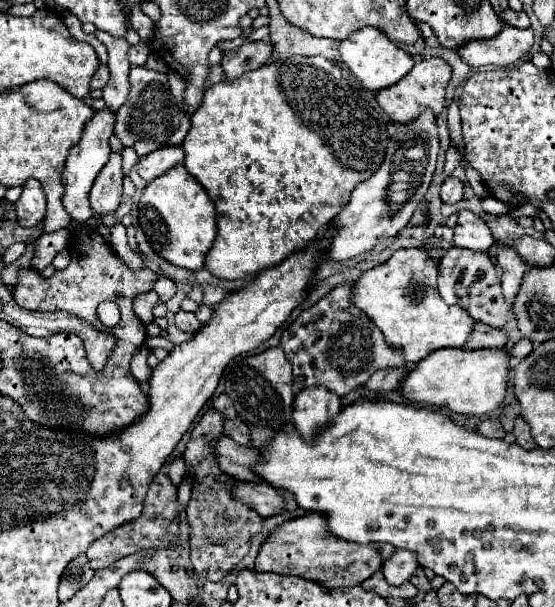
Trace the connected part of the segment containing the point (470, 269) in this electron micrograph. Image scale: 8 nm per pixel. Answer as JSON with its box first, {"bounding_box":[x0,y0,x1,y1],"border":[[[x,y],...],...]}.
{"bounding_box":[439,247,511,329],"border":[[[461,247],[447,249],[443,261],[439,261],[439,293],[447,305],[465,309],[477,323],[483,325],[503,329],[511,317],[511,309],[503,297],[501,281],[495,273],[495,263],[487,251],[469,251]]]}

